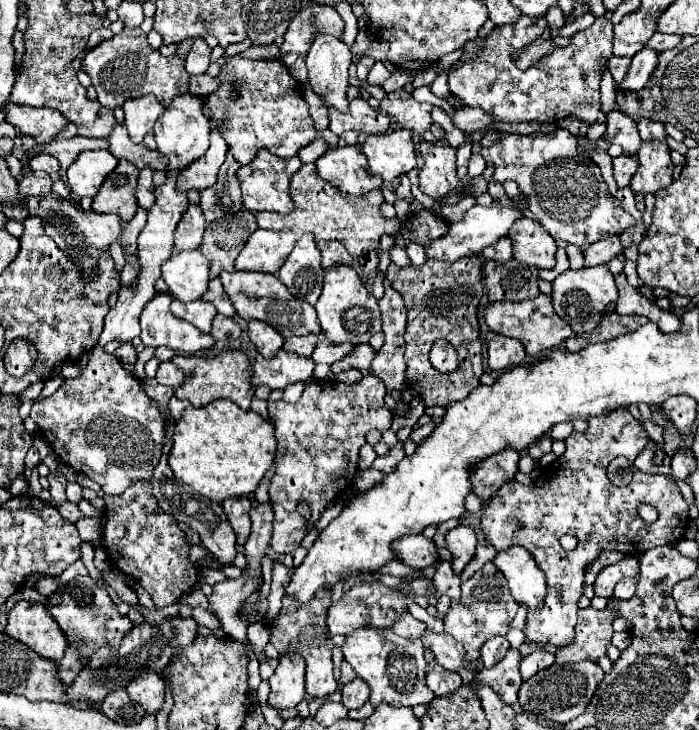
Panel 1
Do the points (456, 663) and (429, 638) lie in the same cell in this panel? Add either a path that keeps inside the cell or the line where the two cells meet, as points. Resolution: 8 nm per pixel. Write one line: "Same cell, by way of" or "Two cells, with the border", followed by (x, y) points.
Same cell, by way of (457, 658)

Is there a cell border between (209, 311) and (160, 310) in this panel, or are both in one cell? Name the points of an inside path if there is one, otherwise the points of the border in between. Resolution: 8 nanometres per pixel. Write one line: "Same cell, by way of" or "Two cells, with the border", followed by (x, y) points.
Two cells, with the border (173, 298), (171, 312), (178, 319), (188, 321), (188, 323), (192, 323), (200, 331), (210, 334)

